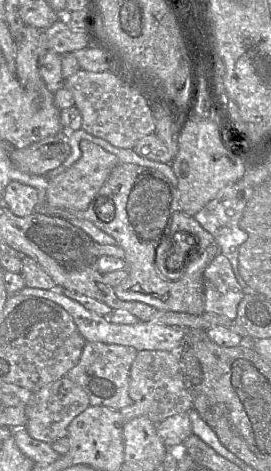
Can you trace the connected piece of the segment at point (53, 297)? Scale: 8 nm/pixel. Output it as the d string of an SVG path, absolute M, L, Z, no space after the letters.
M25 286L18 294L41 297L53 301L63 307L73 318L80 334L87 342L101 342L105 344L117 344L132 346L137 351L143 350L163 350L178 353L186 330L196 328L177 328L176 326L166 326L153 322L140 321L137 324L114 324L110 323L104 316L88 310L79 302L68 298L54 289L40 289Z

